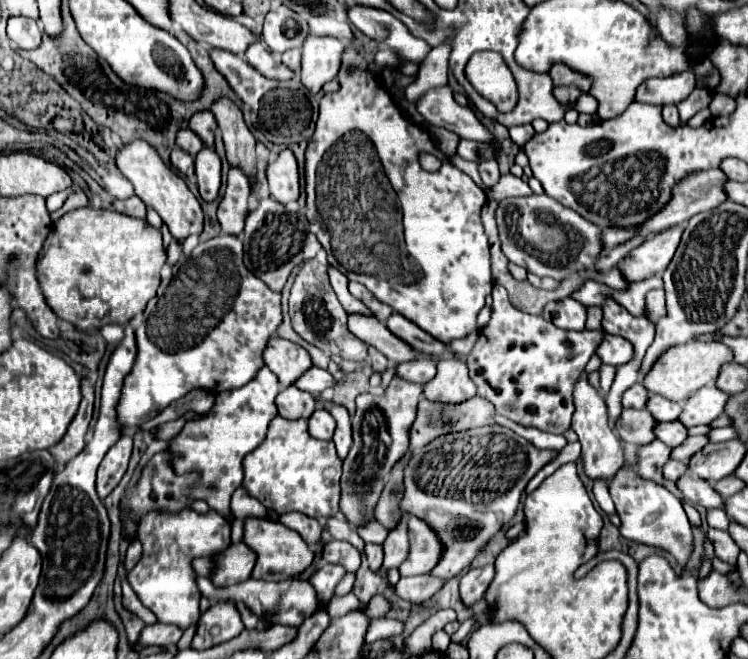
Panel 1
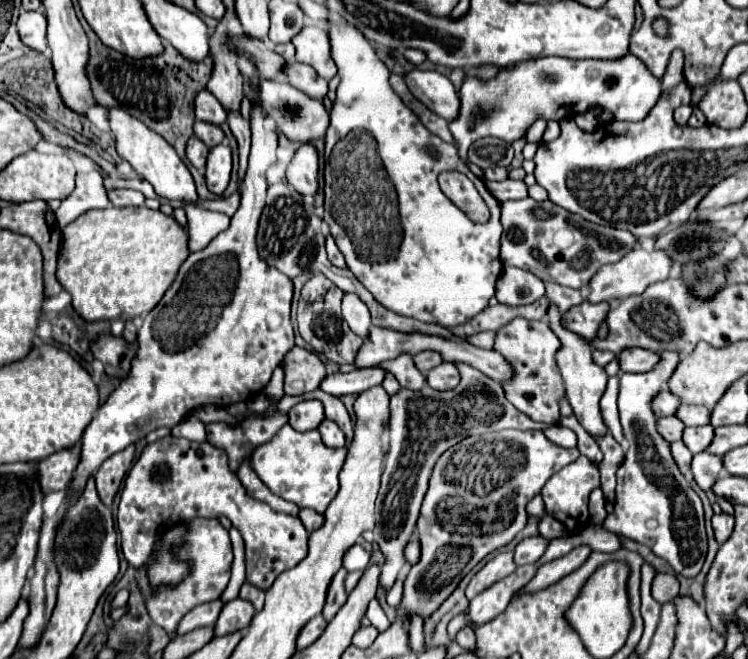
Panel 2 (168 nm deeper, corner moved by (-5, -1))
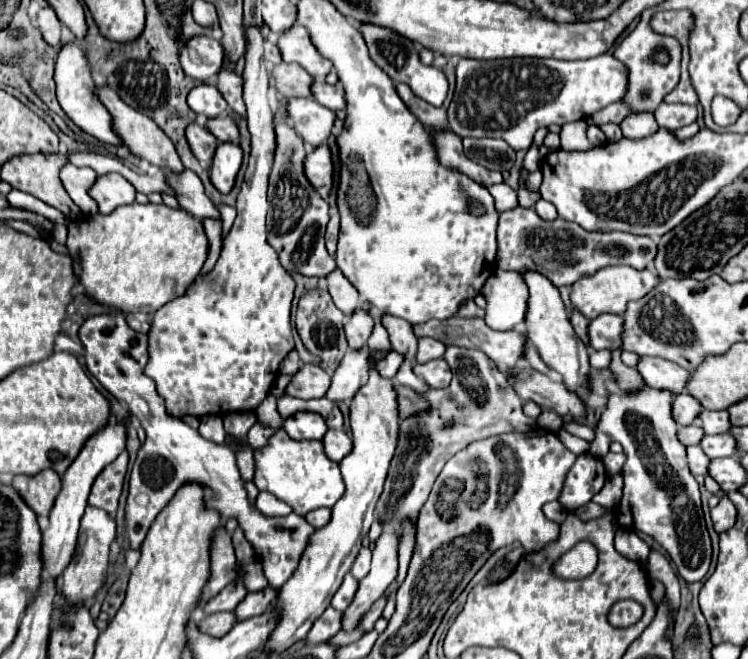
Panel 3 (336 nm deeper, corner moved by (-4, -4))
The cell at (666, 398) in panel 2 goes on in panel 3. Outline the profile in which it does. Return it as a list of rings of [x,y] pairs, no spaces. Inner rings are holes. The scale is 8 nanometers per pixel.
[[[682,392],[674,398],[674,404],[672,404],[672,416],[674,420],[680,424],[680,426],[688,426],[692,424],[698,416],[700,416],[700,404],[696,398],[692,398],[690,394]]]

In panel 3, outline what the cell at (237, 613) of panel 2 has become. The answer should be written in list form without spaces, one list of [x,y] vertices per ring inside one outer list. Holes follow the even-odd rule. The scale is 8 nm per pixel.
[[[266,586],[260,592],[250,592],[236,608],[238,620],[246,620],[246,618],[252,618],[256,614],[264,614],[266,608],[276,602],[276,596],[278,596],[278,590],[272,586]]]

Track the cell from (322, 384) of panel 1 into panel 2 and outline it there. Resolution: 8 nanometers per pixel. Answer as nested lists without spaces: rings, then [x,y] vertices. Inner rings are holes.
[[[359,369],[359,371],[351,371],[351,373],[329,373],[319,389],[323,389],[325,393],[331,393],[335,397],[343,397],[343,395],[353,395],[359,391],[365,391],[367,387],[373,385],[381,385],[385,371],[383,369]]]

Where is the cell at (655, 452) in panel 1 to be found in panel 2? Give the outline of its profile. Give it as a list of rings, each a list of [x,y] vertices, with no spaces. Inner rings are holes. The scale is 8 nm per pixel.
[[[675,441],[671,443],[671,455],[679,467],[679,471],[685,476],[688,482],[693,480],[691,469],[689,469],[689,463],[691,463],[691,451],[687,451],[687,447],[683,447],[681,441]]]

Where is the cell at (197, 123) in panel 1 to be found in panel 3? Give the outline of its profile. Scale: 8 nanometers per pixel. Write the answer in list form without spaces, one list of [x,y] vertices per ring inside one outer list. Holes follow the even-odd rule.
[[[204,84],[204,86],[194,86],[188,94],[188,106],[196,114],[204,114],[206,118],[216,118],[222,112],[226,112],[226,100],[218,92],[216,86]]]

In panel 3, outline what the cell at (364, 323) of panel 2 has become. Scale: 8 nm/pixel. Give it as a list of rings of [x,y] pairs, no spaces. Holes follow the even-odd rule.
[[[338,268],[332,270],[326,276],[326,282],[328,282],[328,292],[330,292],[334,304],[346,316],[360,306],[360,302],[358,302],[358,290],[348,282],[348,278],[342,274],[342,270],[338,270]]]

